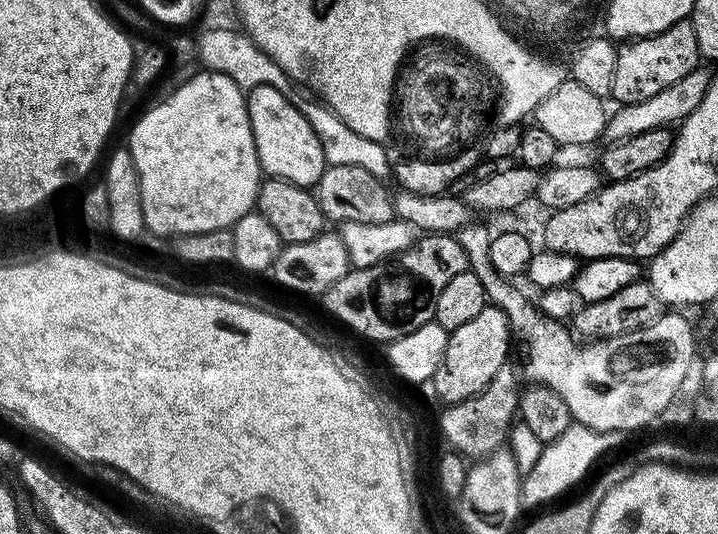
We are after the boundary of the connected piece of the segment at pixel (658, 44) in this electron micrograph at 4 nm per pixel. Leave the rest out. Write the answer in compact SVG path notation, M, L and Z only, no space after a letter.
M691 19L679 20L674 26L653 36L641 36L624 42L616 49L618 66L614 66L614 86L611 99L623 106L634 102L646 102L654 94L662 94L674 82L686 78L686 74L697 71L702 57L698 50L698 34L694 34Z

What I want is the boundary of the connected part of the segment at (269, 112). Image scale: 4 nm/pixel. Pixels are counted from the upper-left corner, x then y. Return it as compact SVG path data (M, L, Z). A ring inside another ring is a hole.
M258 86L247 97L248 116L252 119L252 137L256 143L256 157L260 160L260 167L269 177L285 180L296 184L300 188L311 189L322 178L326 167L324 147L320 145L318 134L306 122L306 118L297 110L295 103L282 92L276 92L274 86Z

